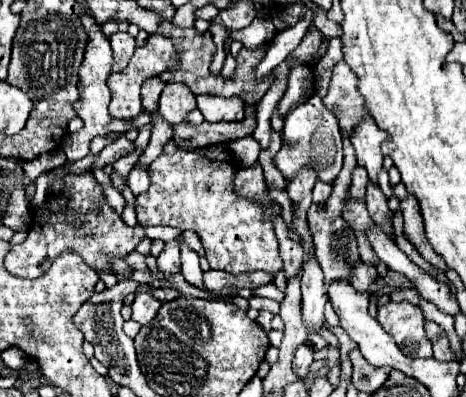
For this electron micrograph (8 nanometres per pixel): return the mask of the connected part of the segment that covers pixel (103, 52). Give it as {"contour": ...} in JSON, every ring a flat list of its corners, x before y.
{"contour":[[81,16,81,22,87,32,87,48,83,62,79,66,79,100,73,104,77,116,83,120,83,128,75,134,69,134,63,140,63,152,67,158,85,158,89,154,89,142,97,136,107,136,109,132,105,130,107,122,111,120,109,116,109,102,111,102,111,92,107,86,107,78,111,74,111,64,113,64,113,54,111,54,111,44,109,38,101,32,99,22,93,16]]}

